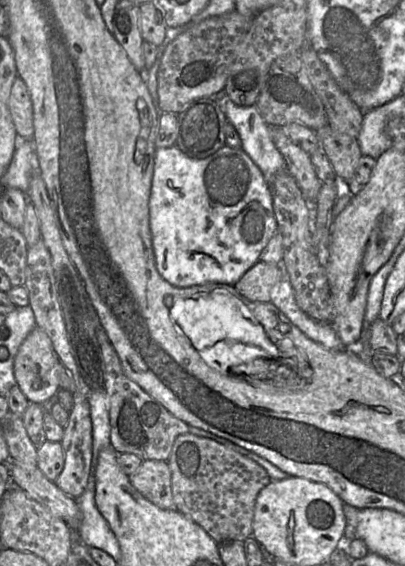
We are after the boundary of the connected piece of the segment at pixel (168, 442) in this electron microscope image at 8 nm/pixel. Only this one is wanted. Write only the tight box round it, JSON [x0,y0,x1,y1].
[100,341,189,461]

